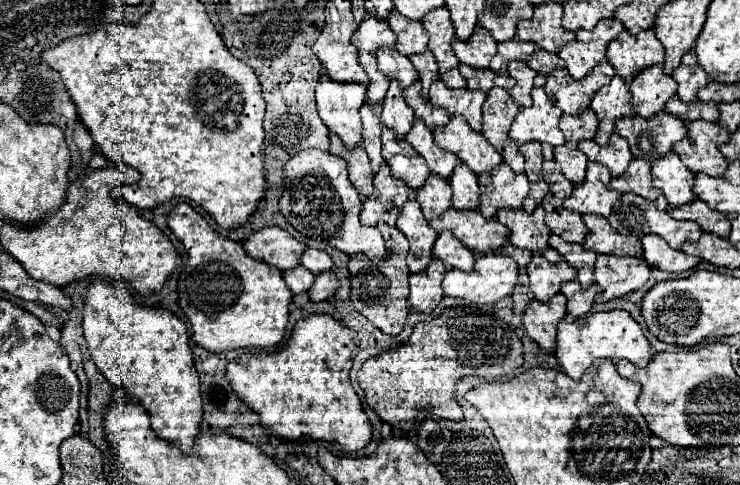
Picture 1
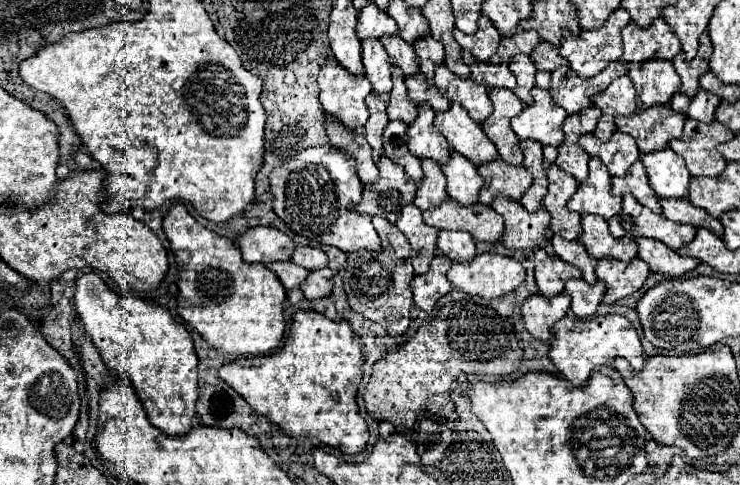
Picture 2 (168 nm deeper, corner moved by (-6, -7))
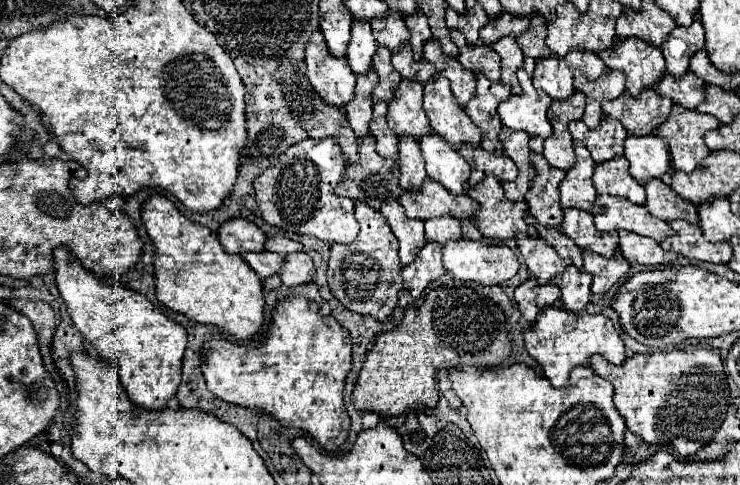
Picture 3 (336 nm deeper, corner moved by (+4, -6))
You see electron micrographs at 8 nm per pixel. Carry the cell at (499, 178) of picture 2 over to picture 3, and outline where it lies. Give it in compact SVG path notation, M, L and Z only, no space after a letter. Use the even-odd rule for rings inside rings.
M460 146L458 152L470 164L470 168L472 168L472 176L468 180L470 186L476 186L486 176L494 176L500 182L512 182L518 176L518 168L516 168L516 164L508 156L488 154L480 146L478 148Z

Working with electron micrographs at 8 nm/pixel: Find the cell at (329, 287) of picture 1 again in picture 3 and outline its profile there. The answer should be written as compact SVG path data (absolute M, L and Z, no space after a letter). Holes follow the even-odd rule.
M298 252L298 254L290 254L286 256L286 262L280 270L280 280L286 286L302 286L302 284L310 284L314 278L316 270L314 264L310 260L310 256L306 252Z

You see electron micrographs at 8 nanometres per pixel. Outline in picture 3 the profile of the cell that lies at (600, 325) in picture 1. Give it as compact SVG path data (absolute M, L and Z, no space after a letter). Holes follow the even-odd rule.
M550 306L544 310L544 314L540 314L540 318L536 318L534 326L524 334L524 340L528 354L542 366L544 376L556 388L566 386L570 370L584 366L594 354L602 354L612 364L622 364L626 360L620 334L614 330L612 320L602 314L574 314Z

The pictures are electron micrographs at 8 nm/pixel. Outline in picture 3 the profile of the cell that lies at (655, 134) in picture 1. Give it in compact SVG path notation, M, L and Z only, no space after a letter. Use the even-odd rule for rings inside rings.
M654 88L644 90L638 98L632 98L628 92L616 100L602 102L606 116L622 122L628 134L648 136L652 134L670 114L672 100L656 94Z

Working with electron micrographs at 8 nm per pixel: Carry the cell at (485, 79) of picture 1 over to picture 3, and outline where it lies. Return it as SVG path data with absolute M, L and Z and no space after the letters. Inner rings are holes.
M464 44L460 48L458 62L466 68L472 70L474 74L484 74L490 80L498 80L498 68L500 68L500 56L484 44Z

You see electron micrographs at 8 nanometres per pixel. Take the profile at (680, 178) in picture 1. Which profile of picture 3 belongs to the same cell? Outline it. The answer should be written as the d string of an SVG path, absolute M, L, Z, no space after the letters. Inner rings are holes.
M656 134L628 136L624 142L624 156L630 162L630 174L640 184L652 178L664 180L672 172L668 144Z

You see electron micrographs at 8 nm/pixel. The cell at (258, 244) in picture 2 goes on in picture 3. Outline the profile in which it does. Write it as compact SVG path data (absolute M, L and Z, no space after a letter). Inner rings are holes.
M232 218L224 222L218 230L220 244L228 254L246 254L246 252L264 252L266 234L252 222L244 218Z

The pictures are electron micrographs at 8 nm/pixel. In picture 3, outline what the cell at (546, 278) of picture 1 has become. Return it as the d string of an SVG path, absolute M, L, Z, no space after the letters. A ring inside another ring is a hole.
M520 234L520 238L516 238L516 244L522 258L526 260L530 276L534 280L540 280L542 284L552 280L556 274L562 274L572 264L560 258L554 248L548 246L542 238L530 238L526 234Z

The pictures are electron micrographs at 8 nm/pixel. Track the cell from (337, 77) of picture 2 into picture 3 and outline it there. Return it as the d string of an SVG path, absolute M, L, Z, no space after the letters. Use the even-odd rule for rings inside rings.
M320 30L310 36L306 46L306 76L324 102L338 108L344 108L348 102L352 102L356 74L348 70L346 58L336 58L328 52Z

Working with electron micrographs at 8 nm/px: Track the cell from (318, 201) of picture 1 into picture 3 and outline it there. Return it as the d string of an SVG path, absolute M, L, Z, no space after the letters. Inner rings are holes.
M306 138L294 144L254 180L256 202L264 222L290 234L308 234L330 244L348 244L356 240L360 228L354 218L354 202L334 194L344 178L344 170L346 160L336 138Z

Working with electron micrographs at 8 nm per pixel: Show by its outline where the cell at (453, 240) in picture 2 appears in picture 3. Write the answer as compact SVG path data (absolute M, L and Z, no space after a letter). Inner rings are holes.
M440 216L426 222L426 240L446 244L448 240L460 240L460 220L454 216Z

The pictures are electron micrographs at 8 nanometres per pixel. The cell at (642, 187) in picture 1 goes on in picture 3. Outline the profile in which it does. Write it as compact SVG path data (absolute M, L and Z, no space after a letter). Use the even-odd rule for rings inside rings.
M614 158L604 164L596 164L592 182L598 194L612 194L612 196L624 196L634 204L644 204L646 202L646 192L644 186L638 184L630 172L628 172L628 160Z

